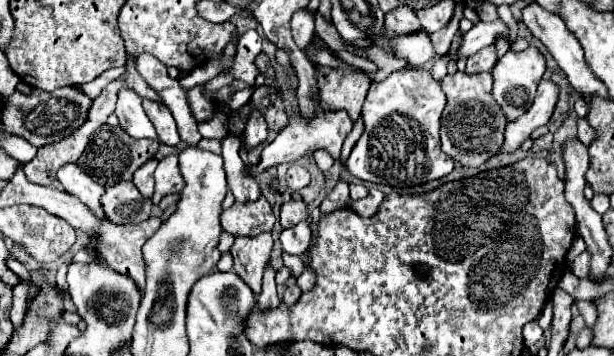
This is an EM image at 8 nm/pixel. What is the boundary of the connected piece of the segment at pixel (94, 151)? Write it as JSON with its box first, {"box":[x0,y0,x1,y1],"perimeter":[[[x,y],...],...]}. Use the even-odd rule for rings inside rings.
{"box":[78,126,158,188],"perimeter":[[[100,126],[94,136],[90,136],[88,146],[84,150],[84,154],[78,158],[78,168],[82,168],[82,172],[86,172],[94,182],[102,184],[104,188],[110,188],[122,180],[132,180],[132,174],[148,160],[156,154],[158,150],[158,140],[134,140],[132,136],[126,136],[126,132],[122,132],[122,128],[114,128],[114,126]]]}

